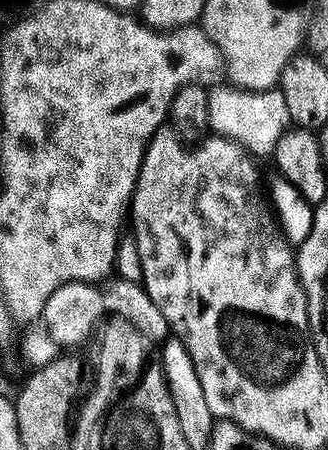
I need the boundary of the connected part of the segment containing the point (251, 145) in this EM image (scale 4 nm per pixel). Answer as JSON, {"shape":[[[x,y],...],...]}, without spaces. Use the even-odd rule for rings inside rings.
{"shape":[[[223,83],[211,88],[209,97],[209,128],[219,137],[227,137],[240,143],[249,153],[253,153],[255,158],[269,158],[274,152],[280,135],[284,135],[286,130],[291,128],[290,105],[286,102],[282,90],[277,87],[247,91]]]}

